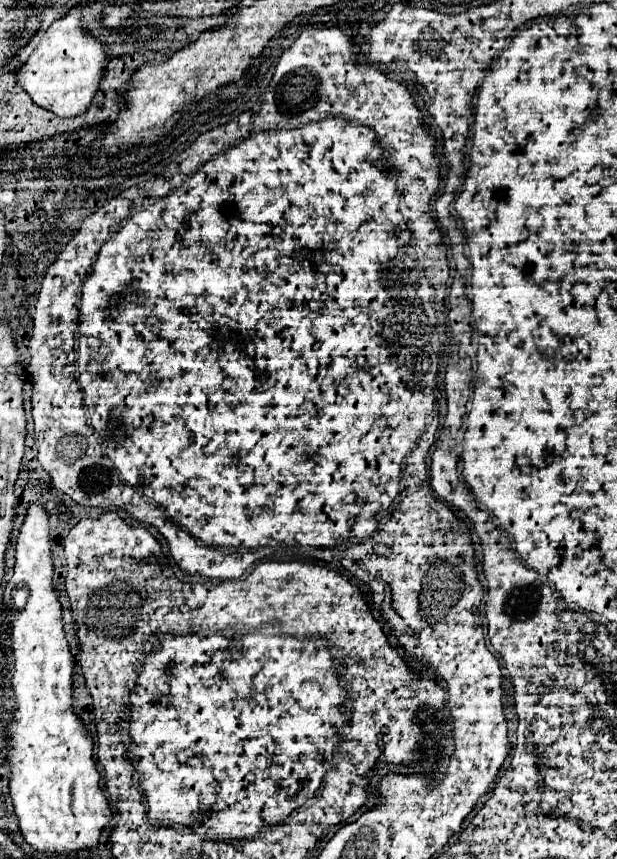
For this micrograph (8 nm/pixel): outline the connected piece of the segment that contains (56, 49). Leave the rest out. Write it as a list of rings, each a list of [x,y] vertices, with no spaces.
[[[80,7],[54,21],[42,35],[40,43],[36,45],[24,67],[16,73],[18,83],[30,95],[30,99],[42,109],[56,113],[58,117],[82,115],[92,103],[92,97],[96,95],[98,85],[104,77],[106,49],[102,43],[96,41],[96,37],[80,29],[78,21]]]

